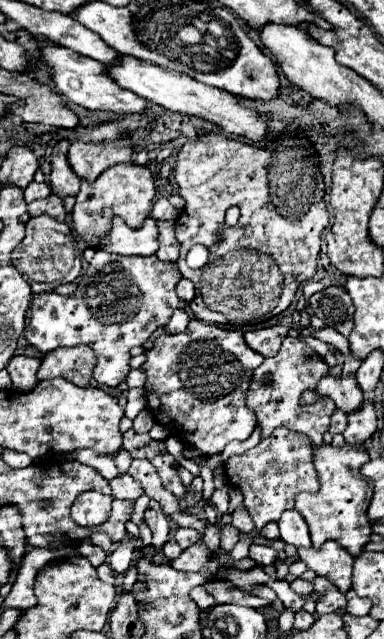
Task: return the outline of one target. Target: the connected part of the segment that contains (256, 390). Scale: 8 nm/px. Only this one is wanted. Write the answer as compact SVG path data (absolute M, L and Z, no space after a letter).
M286 336L278 354L276 356L270 356L270 358L264 358L264 362L254 370L254 376L252 376L252 382L250 382L250 388L248 388L248 398L246 398L246 404L256 412L256 418L258 418L258 426L262 428L262 436L270 436L270 432L278 426L284 426L288 430L294 430L294 432L302 432L310 438L312 446L320 446L322 444L322 436L324 432L330 428L330 416L334 412L334 404L316 404L316 406L300 406L298 402L298 396L304 392L304 390L314 390L320 376L326 376L326 370L328 370L328 364L316 354L310 352L310 348L300 342L298 338L292 338L292 336Z

